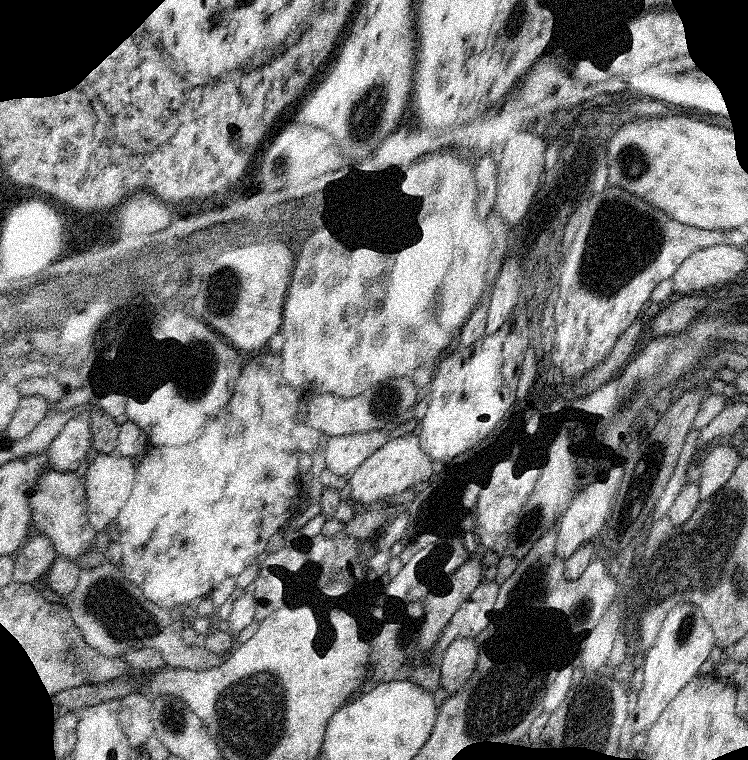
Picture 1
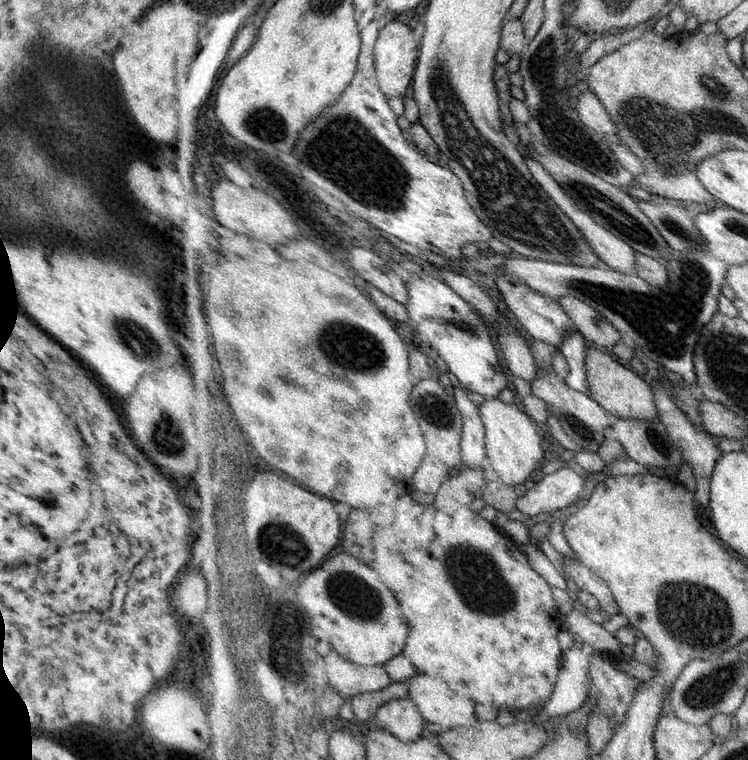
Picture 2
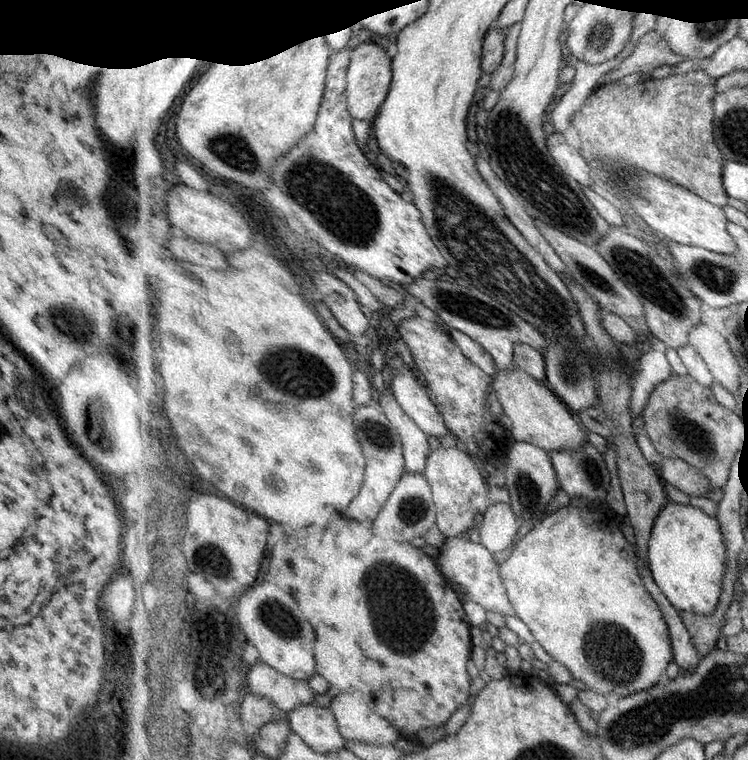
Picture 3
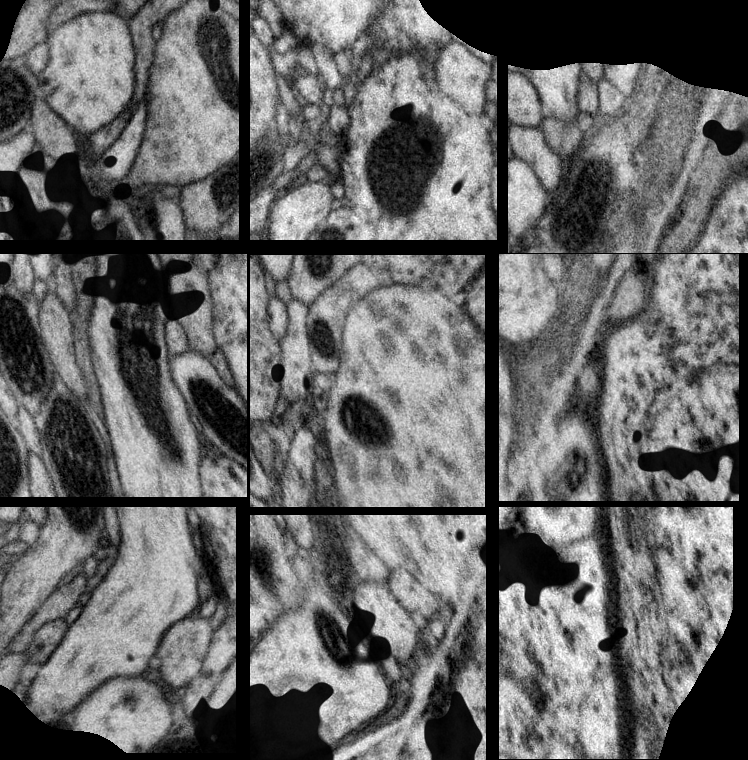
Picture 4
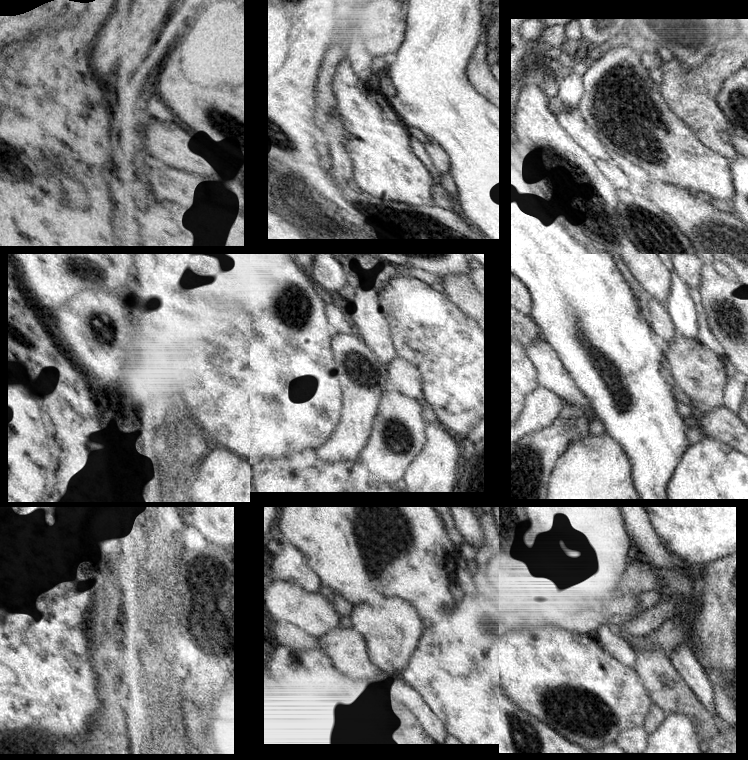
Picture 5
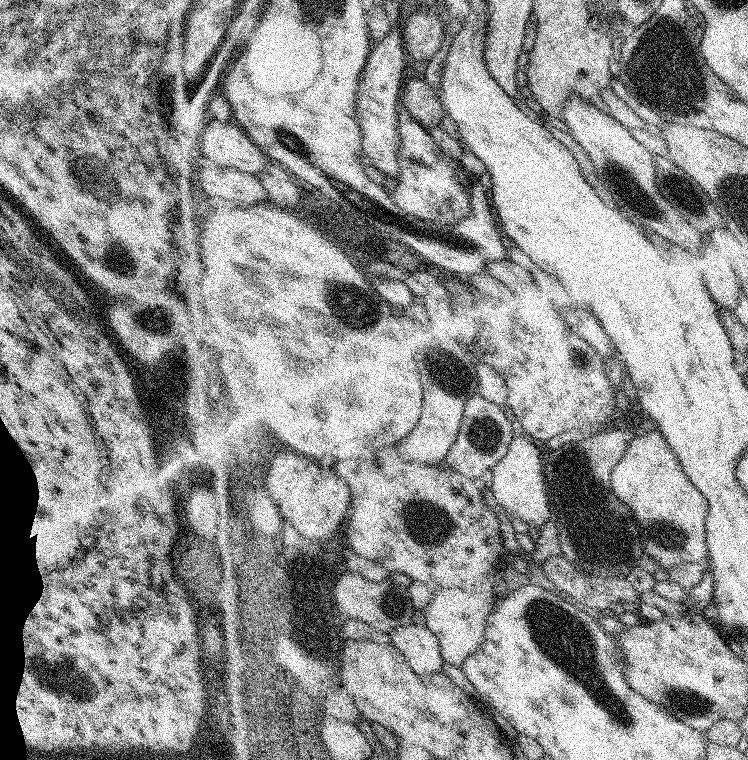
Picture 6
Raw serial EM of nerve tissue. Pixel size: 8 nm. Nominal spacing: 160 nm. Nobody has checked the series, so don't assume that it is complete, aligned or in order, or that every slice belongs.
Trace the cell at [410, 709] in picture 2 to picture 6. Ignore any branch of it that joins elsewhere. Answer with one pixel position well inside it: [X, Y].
[425, 653]

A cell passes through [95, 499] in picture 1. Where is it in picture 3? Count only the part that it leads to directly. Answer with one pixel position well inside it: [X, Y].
[361, 722]

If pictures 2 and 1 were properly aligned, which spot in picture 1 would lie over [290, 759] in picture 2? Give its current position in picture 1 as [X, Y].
[17, 354]

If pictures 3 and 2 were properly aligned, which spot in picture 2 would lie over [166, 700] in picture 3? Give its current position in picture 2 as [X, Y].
[245, 686]

